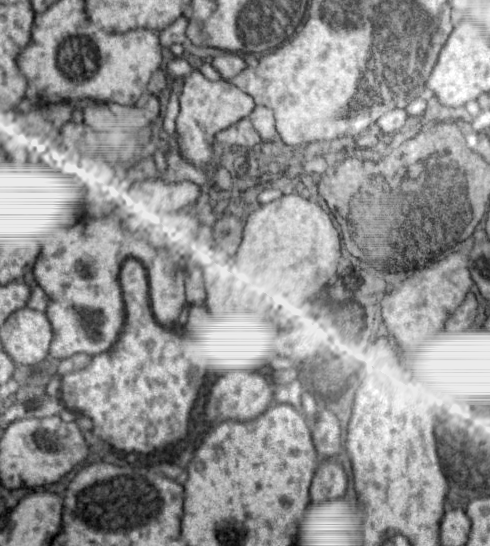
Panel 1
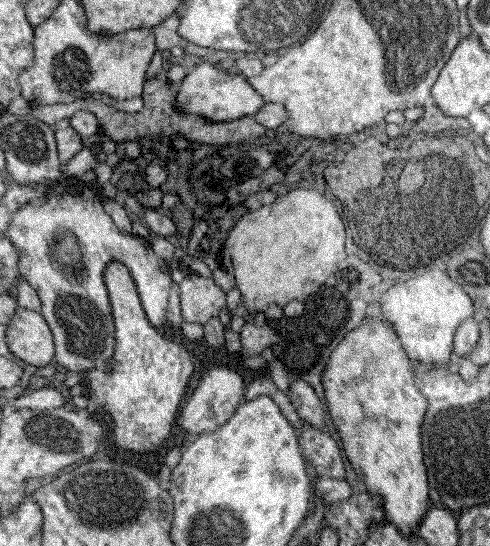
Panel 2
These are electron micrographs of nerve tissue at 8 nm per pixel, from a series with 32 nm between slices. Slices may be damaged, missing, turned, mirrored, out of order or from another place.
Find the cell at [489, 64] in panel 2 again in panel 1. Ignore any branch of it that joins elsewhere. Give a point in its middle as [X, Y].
[469, 65]

